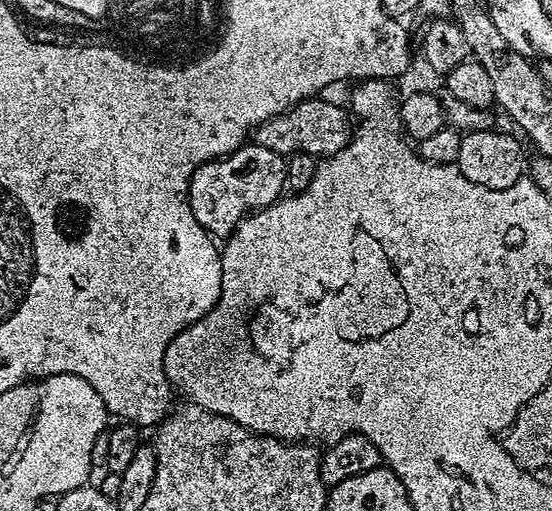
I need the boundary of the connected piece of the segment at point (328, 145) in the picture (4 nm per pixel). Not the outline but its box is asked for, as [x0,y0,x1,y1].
[254,99,353,158]

